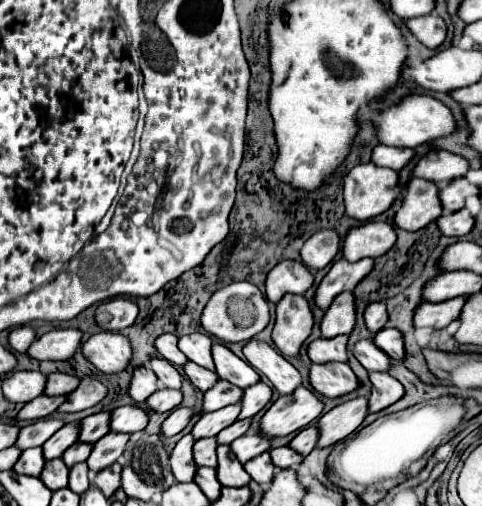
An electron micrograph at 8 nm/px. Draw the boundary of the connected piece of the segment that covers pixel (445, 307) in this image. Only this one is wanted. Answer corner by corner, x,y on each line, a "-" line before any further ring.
465,296
447,300
447,302
423,302
417,310
415,310
415,318
413,318
413,326
415,328
445,328
449,326
453,320
459,318
459,312
465,304

